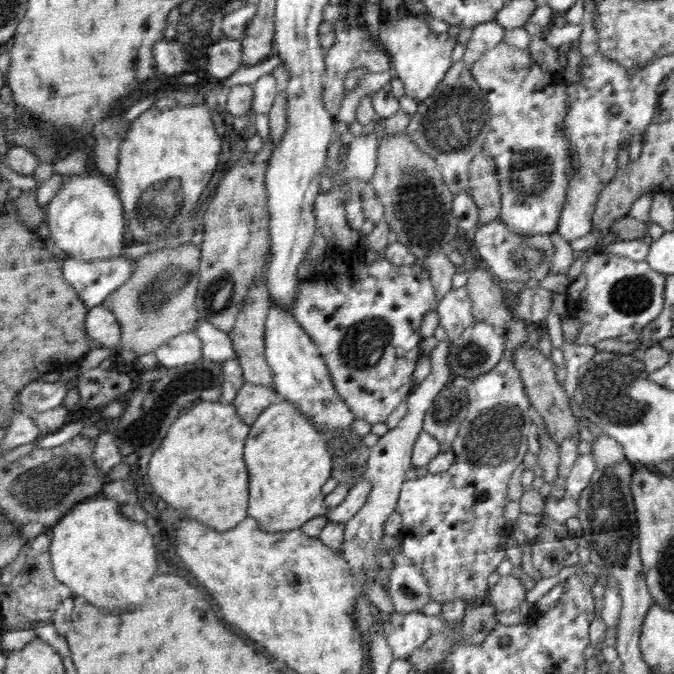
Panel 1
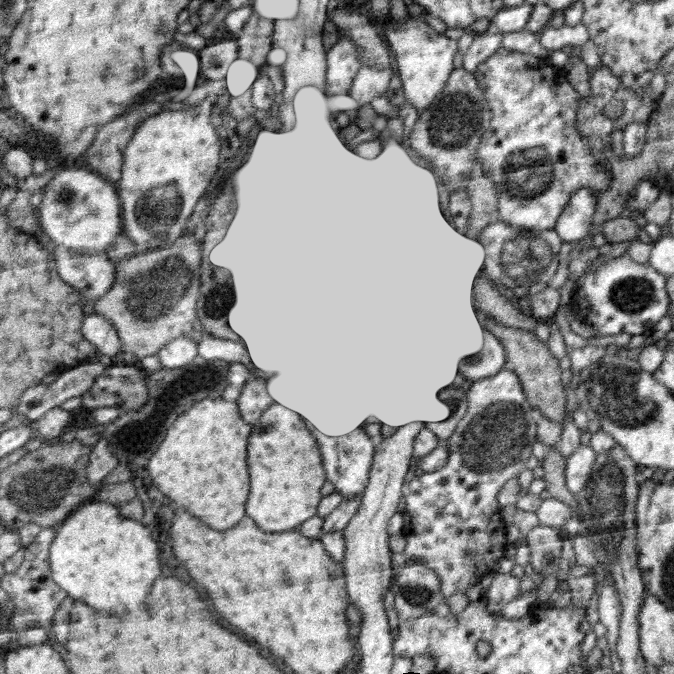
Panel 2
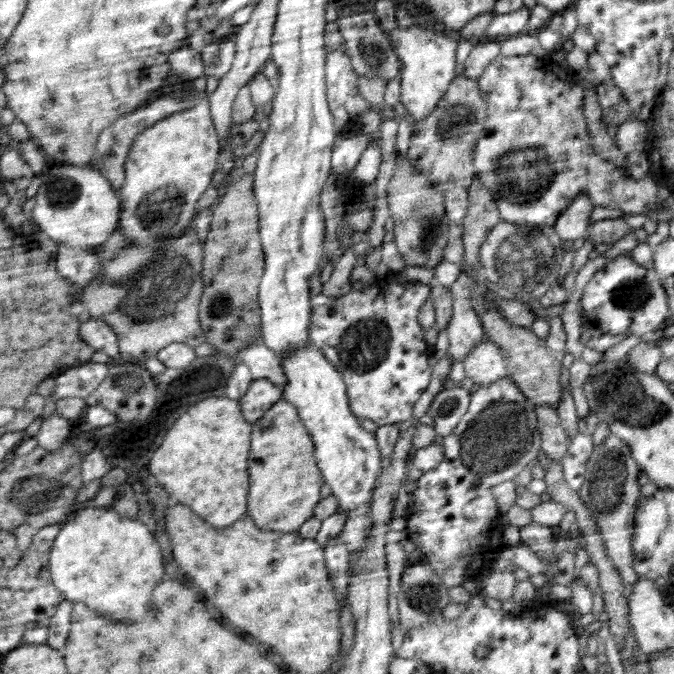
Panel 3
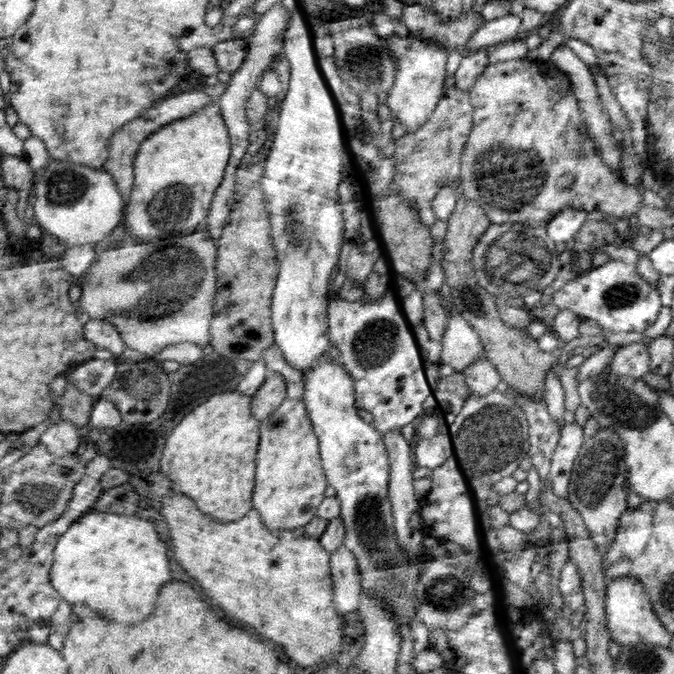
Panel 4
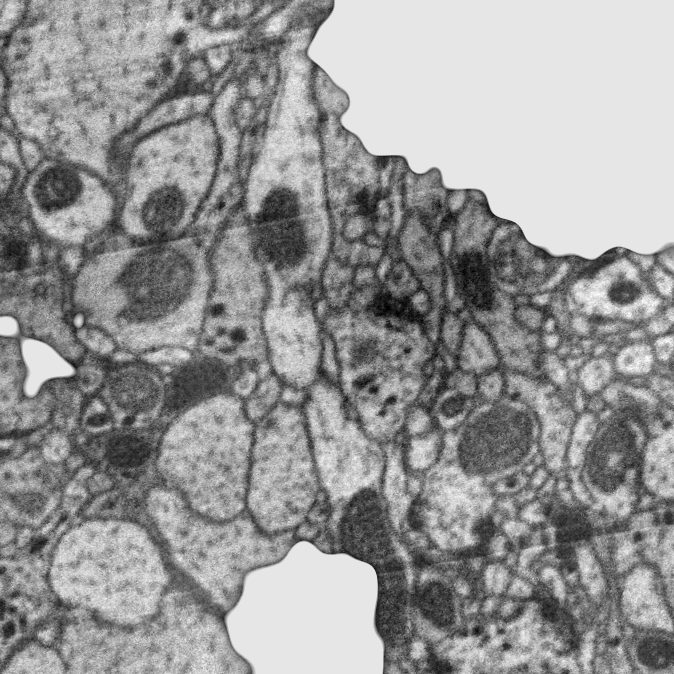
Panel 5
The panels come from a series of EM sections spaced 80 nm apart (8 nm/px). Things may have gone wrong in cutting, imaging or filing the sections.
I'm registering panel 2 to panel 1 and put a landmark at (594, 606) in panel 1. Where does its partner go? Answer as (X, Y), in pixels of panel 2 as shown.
(594, 606)

